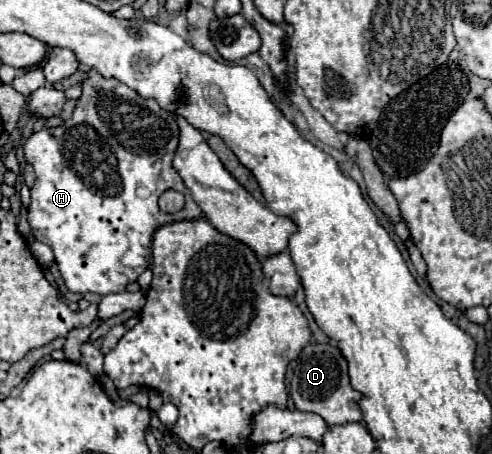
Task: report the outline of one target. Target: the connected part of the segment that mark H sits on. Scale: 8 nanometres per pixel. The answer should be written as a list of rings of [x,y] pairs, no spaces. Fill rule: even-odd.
[[[88,71],[88,77],[84,79],[82,83],[82,95],[76,103],[76,109],[74,109],[74,115],[62,123],[60,127],[56,129],[42,129],[38,133],[34,133],[30,139],[26,139],[24,143],[24,155],[26,155],[26,161],[32,163],[34,171],[36,171],[36,181],[34,181],[34,187],[30,189],[30,207],[28,207],[28,223],[32,227],[32,233],[38,241],[42,243],[48,243],[54,251],[54,257],[56,257],[56,265],[62,273],[62,279],[66,283],[66,287],[74,293],[98,293],[98,295],[108,295],[108,293],[118,293],[118,291],[124,291],[124,285],[128,281],[136,281],[140,277],[142,271],[148,269],[150,261],[152,261],[152,253],[150,253],[150,247],[152,247],[152,235],[162,227],[162,225],[168,225],[168,223],[176,223],[176,221],[184,221],[184,219],[198,219],[202,217],[202,211],[200,207],[194,203],[190,191],[186,189],[186,185],[182,183],[180,175],[172,169],[172,157],[176,153],[176,147],[178,147],[178,125],[176,125],[176,119],[170,111],[164,111],[154,99],[144,99],[142,95],[136,95],[136,91],[132,91],[130,87],[126,87],[124,83],[120,83],[118,79],[106,79],[102,77],[98,71]],[[168,189],[174,189],[174,191],[180,191],[184,197],[186,197],[186,205],[182,211],[178,213],[162,213],[158,209],[158,197],[168,191]]]

